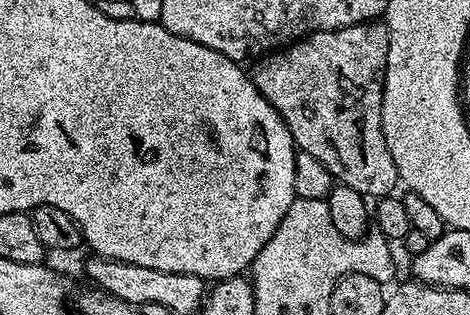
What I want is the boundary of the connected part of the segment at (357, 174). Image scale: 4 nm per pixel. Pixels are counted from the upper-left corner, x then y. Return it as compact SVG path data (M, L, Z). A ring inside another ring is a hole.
M383 22L356 24L336 28L330 32L311 32L308 36L266 55L251 79L261 96L267 100L281 121L289 128L294 145L300 151L319 158L333 176L334 181L359 190L366 198L388 196L398 187L397 167L387 150L387 138L381 121L381 99L385 93L385 67L389 49L389 28Z

